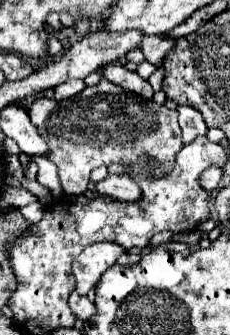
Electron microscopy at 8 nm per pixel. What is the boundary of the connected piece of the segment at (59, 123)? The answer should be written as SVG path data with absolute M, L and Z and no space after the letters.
M104 78L100 84L84 88L74 98L62 102L38 98L28 114L48 144L48 160L58 166L64 192L74 196L86 190L90 172L102 164L118 162L128 166L138 162L140 156L152 156L158 160L154 174L160 176L174 166L174 158L184 146L176 110L122 90Z

